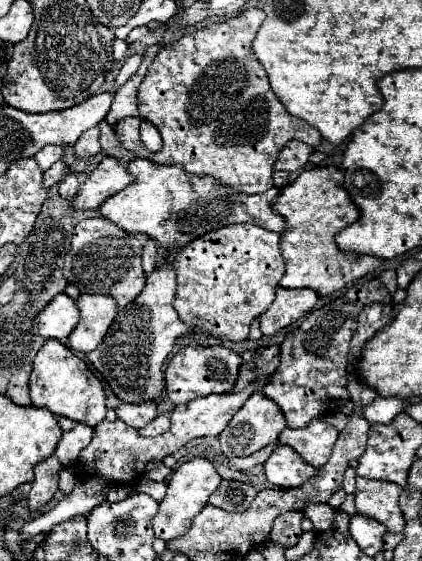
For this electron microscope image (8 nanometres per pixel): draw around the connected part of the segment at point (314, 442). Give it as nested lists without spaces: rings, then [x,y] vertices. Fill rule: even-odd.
[[[322,419],[310,421],[308,427],[290,429],[286,427],[280,433],[280,443],[290,445],[302,457],[304,463],[320,469],[330,459],[332,447],[338,439],[338,429]]]

